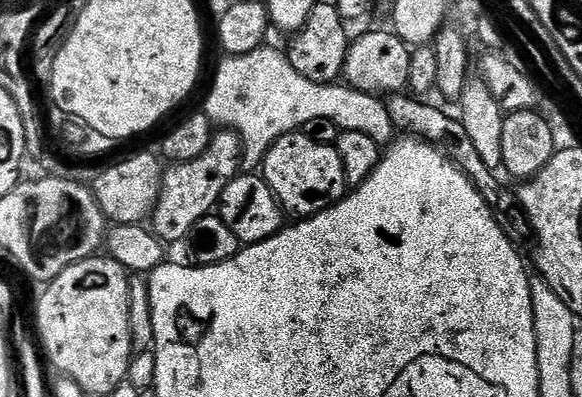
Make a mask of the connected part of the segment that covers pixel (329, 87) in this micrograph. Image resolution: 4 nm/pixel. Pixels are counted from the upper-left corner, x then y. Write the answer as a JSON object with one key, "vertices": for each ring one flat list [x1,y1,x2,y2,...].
{"vertices":[[263,46,248,54,227,55,223,60,223,64,214,72,214,81,210,84,204,111,206,117,219,129,235,132,242,139,243,169,257,169,266,152,281,136,305,129,306,124,316,118,328,118,328,122,336,122,336,126,342,132,368,134,368,138,372,138,372,142,376,142,379,146,389,145,395,139,396,129,386,109,385,99,379,98,372,92,361,92,342,82,333,84,312,82,294,69,289,55,283,49,281,52,278,48]]}

